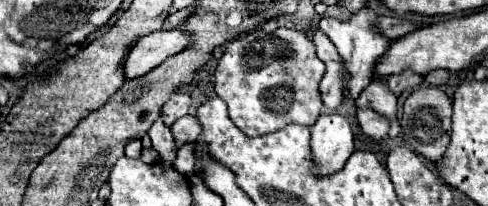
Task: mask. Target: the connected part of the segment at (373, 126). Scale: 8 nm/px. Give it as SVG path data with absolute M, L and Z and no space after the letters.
M357 108L357 120L359 120L359 124L367 136L371 136L375 140L381 140L387 136L389 122L387 122L387 118L379 116L377 112L373 112L369 108L365 108L365 110Z

